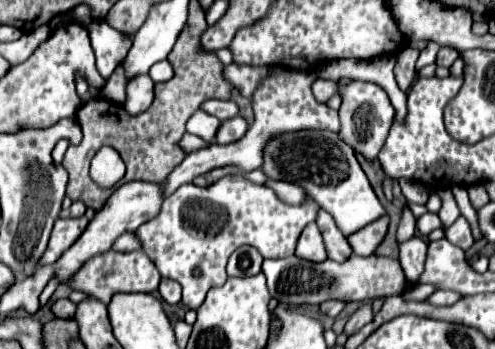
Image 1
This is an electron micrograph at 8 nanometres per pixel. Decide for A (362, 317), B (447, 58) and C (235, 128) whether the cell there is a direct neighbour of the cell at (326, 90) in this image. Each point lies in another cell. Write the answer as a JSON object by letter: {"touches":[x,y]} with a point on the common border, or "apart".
{"A":"apart","B":"apart","C":"apart"}

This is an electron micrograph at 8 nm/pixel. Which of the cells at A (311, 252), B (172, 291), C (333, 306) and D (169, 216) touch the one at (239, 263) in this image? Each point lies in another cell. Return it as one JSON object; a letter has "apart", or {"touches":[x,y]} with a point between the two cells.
{"A":"apart","B":"apart","C":"apart","D":{"touches":[240,246]}}

